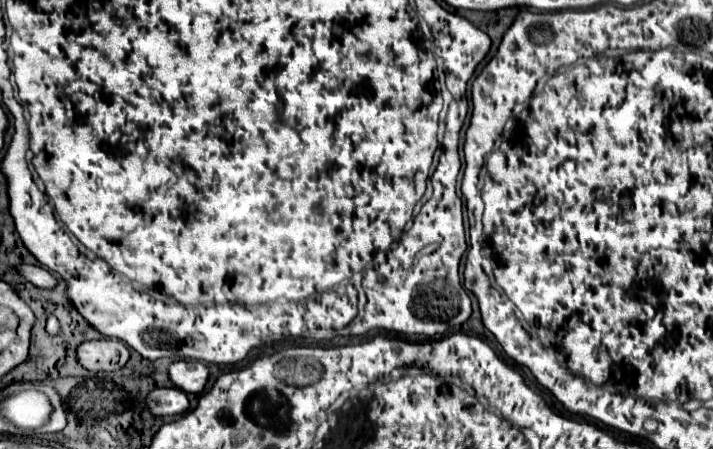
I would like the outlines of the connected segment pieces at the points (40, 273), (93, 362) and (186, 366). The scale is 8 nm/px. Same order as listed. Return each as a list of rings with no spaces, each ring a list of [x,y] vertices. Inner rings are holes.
[[[18,264],[16,270],[20,272],[20,276],[24,276],[24,278],[26,278],[28,282],[32,282],[34,286],[40,286],[40,288],[52,288],[52,286],[56,286],[56,278],[54,278],[48,270],[40,268],[40,266]]]
[[[104,338],[82,342],[76,348],[76,358],[90,372],[112,372],[128,362],[130,352],[124,342]]]
[[[174,360],[168,366],[168,378],[174,382],[176,388],[198,394],[208,382],[208,366],[196,360]]]

